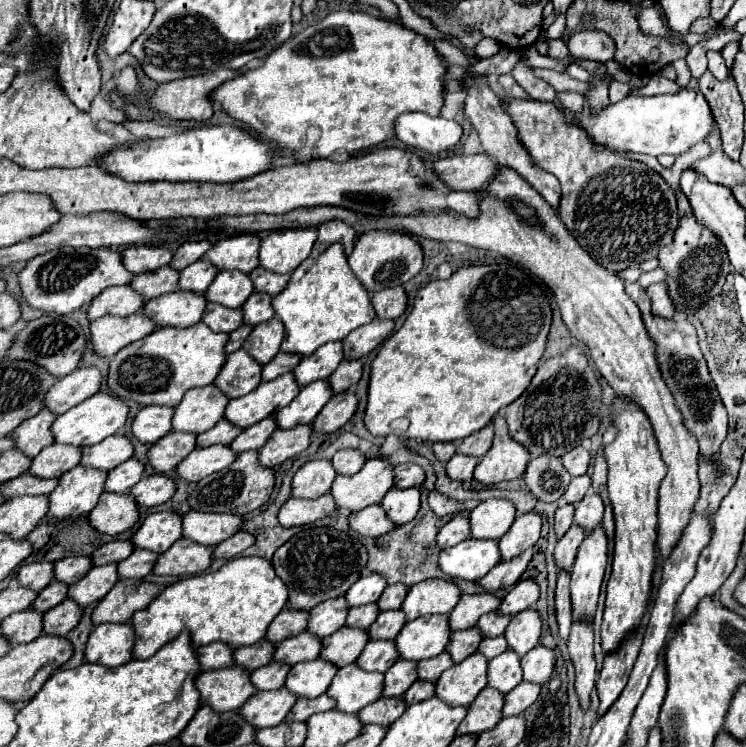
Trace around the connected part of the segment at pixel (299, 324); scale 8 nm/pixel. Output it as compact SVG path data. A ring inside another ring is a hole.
M340 242L322 252L320 258L306 258L292 272L292 278L284 292L274 296L272 306L286 326L282 350L302 356L310 356L326 342L344 340L354 328L370 324L376 318L370 294L352 274L344 254L344 244Z

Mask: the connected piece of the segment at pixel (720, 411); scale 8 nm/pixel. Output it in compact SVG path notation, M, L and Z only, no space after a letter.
M628 284L626 286L628 296L638 304L644 324L652 336L652 340L656 340L658 344L658 362L660 362L660 372L664 376L664 382L668 384L668 388L672 390L678 408L684 416L684 422L688 424L688 430L696 434L698 444L700 444L700 452L704 456L712 456L712 452L716 452L716 448L720 448L726 430L728 430L728 418L724 412L724 406L720 404L720 396L716 392L716 386L712 384L712 378L708 374L706 368L706 360L700 352L698 346L698 338L696 338L696 330L692 328L692 332L688 330L688 322L674 322L674 320L664 320L660 316L652 314L650 308L650 298L646 294L646 288L642 288L640 284Z

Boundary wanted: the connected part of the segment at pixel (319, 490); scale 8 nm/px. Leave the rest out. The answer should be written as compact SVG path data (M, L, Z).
M314 458L306 462L292 480L292 496L296 498L318 498L330 492L332 482L336 478L336 470L332 468L330 460Z

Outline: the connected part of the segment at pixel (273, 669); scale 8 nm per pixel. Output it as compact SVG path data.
M280 662L266 664L264 668L258 668L258 670L252 672L252 684L258 690L276 690L276 688L282 688L290 668L292 668L290 664L280 664Z

